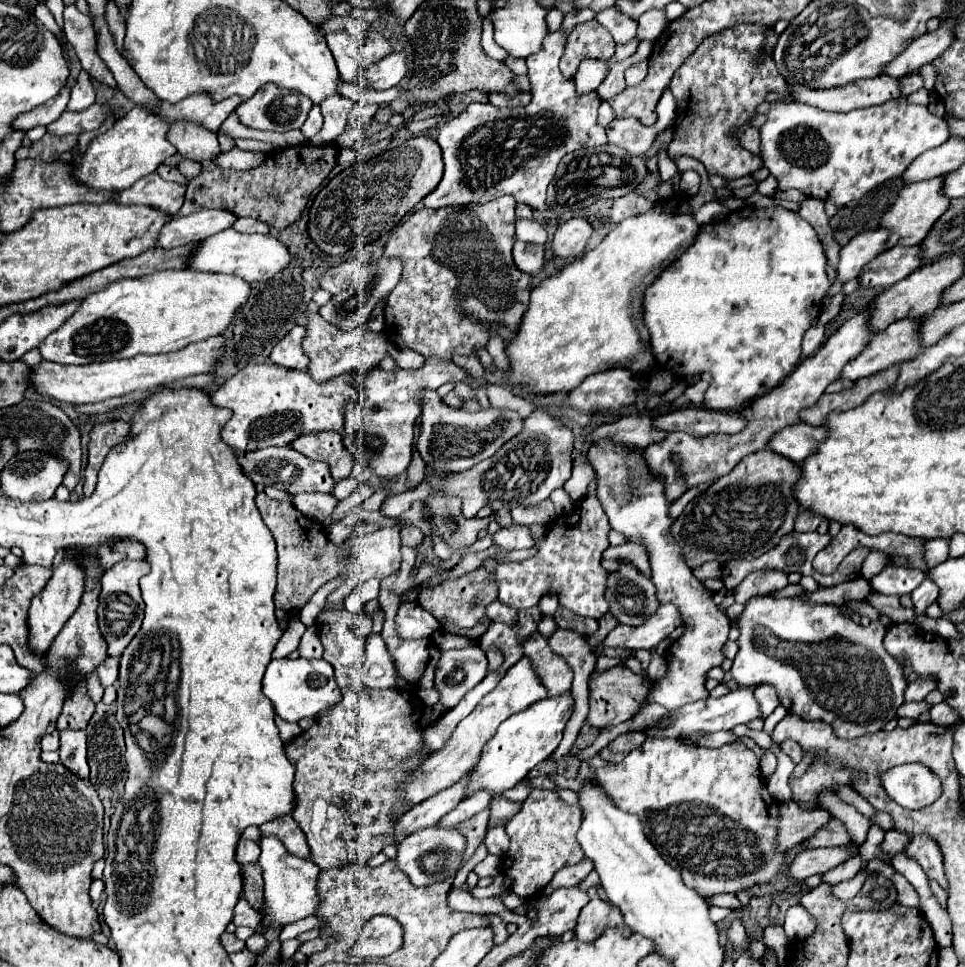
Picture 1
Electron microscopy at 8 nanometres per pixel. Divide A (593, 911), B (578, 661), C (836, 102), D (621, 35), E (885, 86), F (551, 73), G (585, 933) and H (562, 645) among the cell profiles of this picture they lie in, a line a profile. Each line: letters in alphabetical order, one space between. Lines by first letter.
A G
B H
C E
D
F

